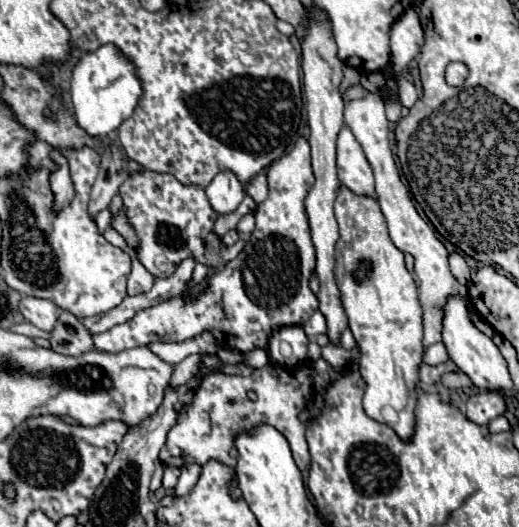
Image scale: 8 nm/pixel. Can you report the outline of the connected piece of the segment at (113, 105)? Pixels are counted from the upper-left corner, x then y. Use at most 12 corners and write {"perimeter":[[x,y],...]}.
{"perimeter":[[110,44],[72,72],[78,126],[108,136],[130,118],[142,86]]}

